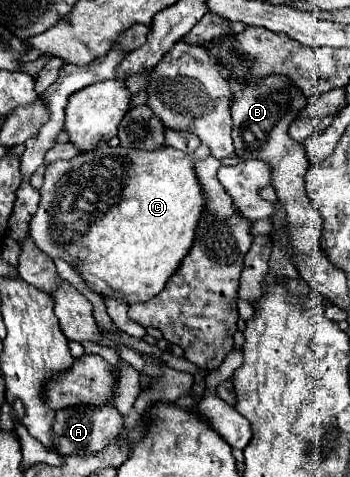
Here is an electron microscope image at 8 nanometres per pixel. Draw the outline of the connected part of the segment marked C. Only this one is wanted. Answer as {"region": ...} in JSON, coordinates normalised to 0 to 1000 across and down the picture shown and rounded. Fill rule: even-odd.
{"region":[[[294,306],[294,310],[271,310],[249,323],[220,323],[203,335],[163,335],[134,344],[129,352],[129,382],[111,394],[117,403],[117,423],[111,423],[111,440],[100,444],[100,453],[89,457],[83,470],[83,495],[89,503],[106,512],[106,520],[117,528],[129,528],[140,541],[174,541],[197,553],[226,549],[226,574],[237,579],[237,587],[249,591],[249,600],[260,600],[266,612],[277,612],[283,621],[306,625],[334,625],[340,633],[357,637],[380,637],[380,633],[420,633],[431,625],[443,625],[471,591],[483,587],[483,579],[511,562],[511,549],[534,537],[551,499],[557,499],[557,474],[563,474],[563,457],[574,453],[574,440],[586,432],[586,411],[574,407],[574,390],[563,382],[563,369],[551,365],[551,335],[534,323],[517,323],[517,314],[494,314],[494,310],[454,310],[437,319],[420,314],[369,314],[351,306],[317,310],[317,306]]]}

